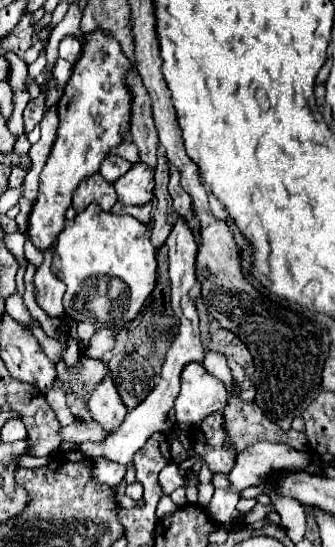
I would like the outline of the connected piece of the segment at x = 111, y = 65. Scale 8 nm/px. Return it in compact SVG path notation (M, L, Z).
M101 28L83 34L83 38L81 56L73 66L73 74L57 106L57 138L41 172L39 198L29 216L29 236L41 250L65 228L65 212L71 206L77 184L99 172L107 152L115 148L131 128L131 96L127 96L127 84L123 84L123 72L131 68L131 60L123 54L121 44Z

